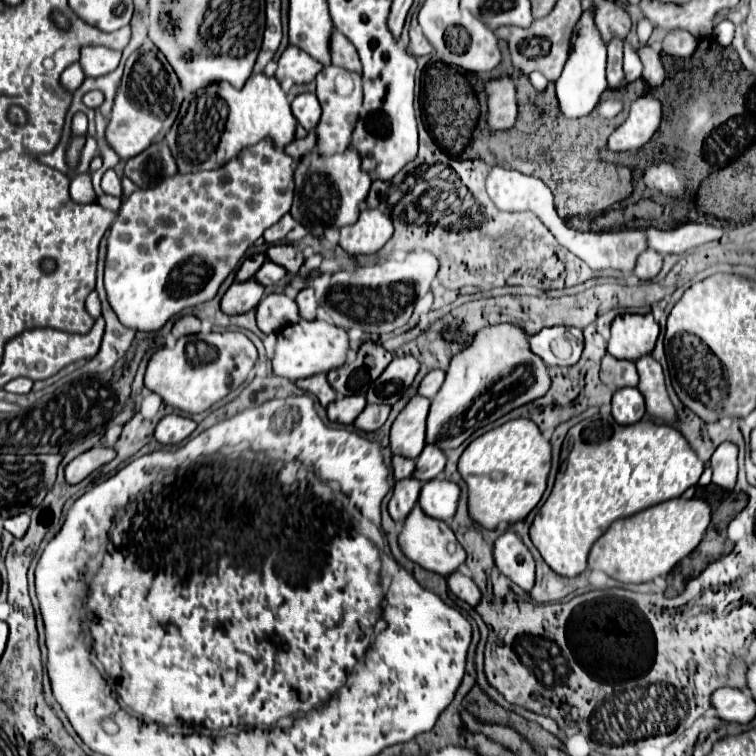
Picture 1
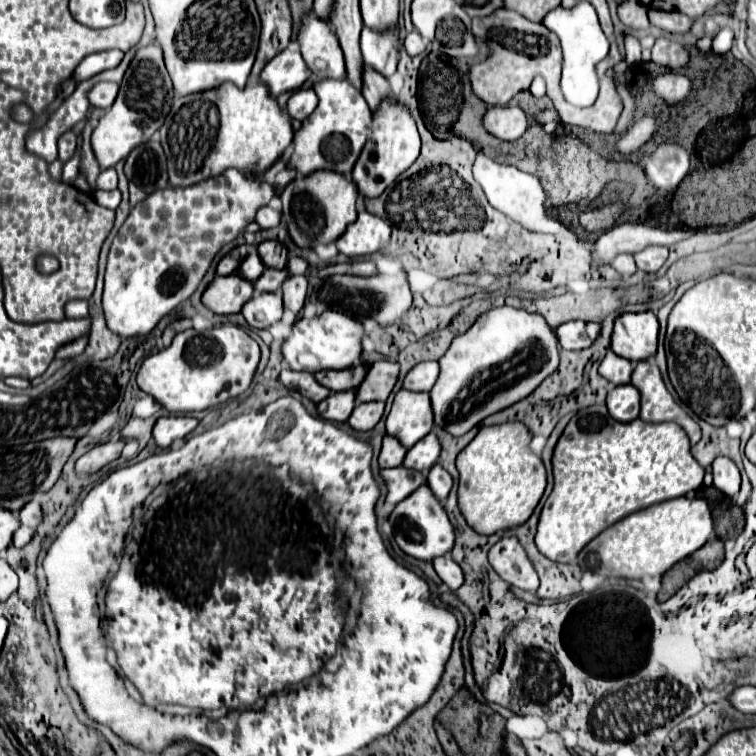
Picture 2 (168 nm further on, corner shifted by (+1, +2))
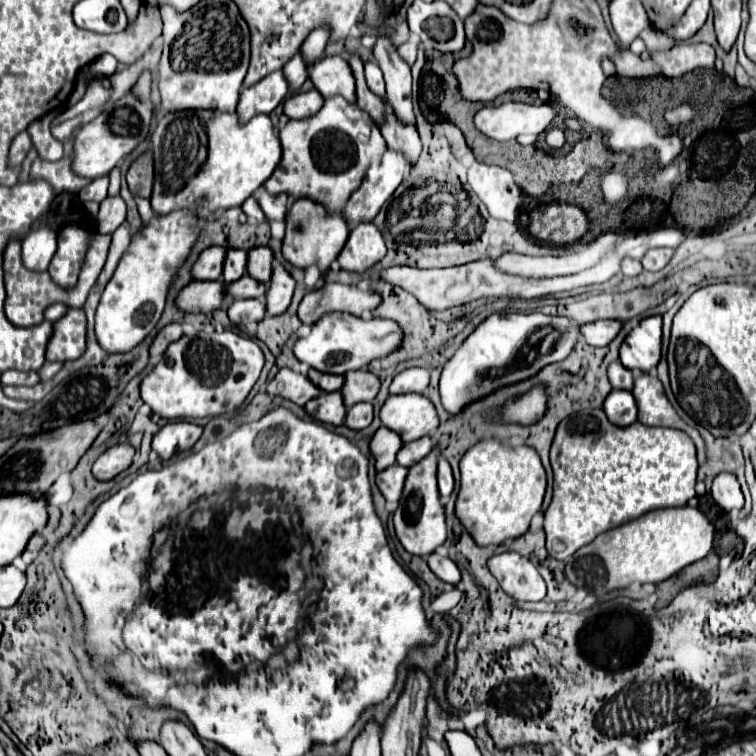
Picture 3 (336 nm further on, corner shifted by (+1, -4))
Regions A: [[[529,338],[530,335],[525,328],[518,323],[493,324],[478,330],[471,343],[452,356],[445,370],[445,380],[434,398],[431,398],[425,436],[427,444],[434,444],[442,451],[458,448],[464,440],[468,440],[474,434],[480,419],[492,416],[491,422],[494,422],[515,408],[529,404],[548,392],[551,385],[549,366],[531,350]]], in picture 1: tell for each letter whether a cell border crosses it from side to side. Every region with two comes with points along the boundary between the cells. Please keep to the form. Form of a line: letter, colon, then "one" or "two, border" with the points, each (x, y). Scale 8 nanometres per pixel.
A: one

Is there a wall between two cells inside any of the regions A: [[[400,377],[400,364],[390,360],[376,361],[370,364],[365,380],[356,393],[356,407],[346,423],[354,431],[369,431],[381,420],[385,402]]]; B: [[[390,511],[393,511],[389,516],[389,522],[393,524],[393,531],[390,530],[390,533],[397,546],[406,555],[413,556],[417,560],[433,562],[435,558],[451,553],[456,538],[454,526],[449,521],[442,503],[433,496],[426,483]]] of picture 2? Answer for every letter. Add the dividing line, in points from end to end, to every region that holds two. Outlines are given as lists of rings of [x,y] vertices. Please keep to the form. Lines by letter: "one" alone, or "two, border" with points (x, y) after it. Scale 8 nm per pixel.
A: two, border (384, 402), (373, 400), (356, 403)
B: one

